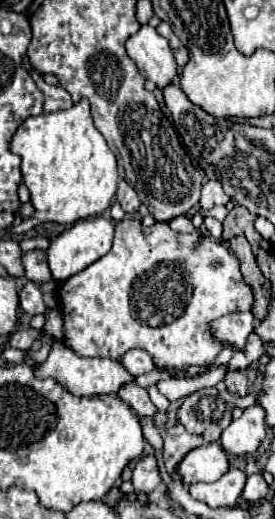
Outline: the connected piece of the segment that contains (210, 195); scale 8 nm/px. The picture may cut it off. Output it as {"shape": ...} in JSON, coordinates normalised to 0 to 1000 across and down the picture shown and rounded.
{"shape":[[[756,347],[735,358],[735,378],[727,378],[720,393],[735,397],[735,405],[764,405],[785,393],[829,393],[829,385],[836,385],[836,378],[800,362],[800,355],[778,347]]]}

